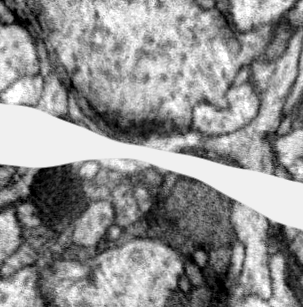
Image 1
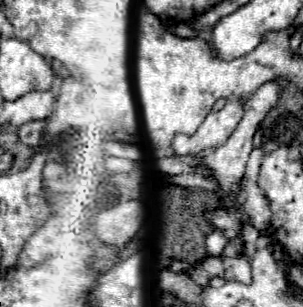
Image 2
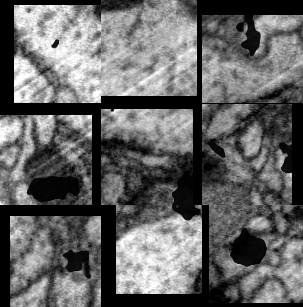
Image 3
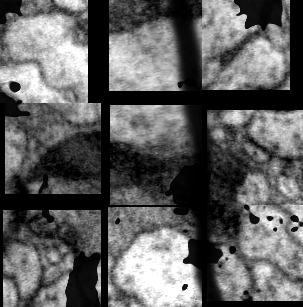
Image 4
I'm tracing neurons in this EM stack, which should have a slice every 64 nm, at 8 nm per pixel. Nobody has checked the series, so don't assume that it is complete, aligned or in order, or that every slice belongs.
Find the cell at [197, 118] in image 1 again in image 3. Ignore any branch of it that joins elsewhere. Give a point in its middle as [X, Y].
[226, 119]

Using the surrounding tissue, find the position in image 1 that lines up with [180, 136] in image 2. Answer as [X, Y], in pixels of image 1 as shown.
[207, 114]

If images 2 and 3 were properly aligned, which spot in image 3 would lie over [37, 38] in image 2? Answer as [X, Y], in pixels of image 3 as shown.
[40, 55]

